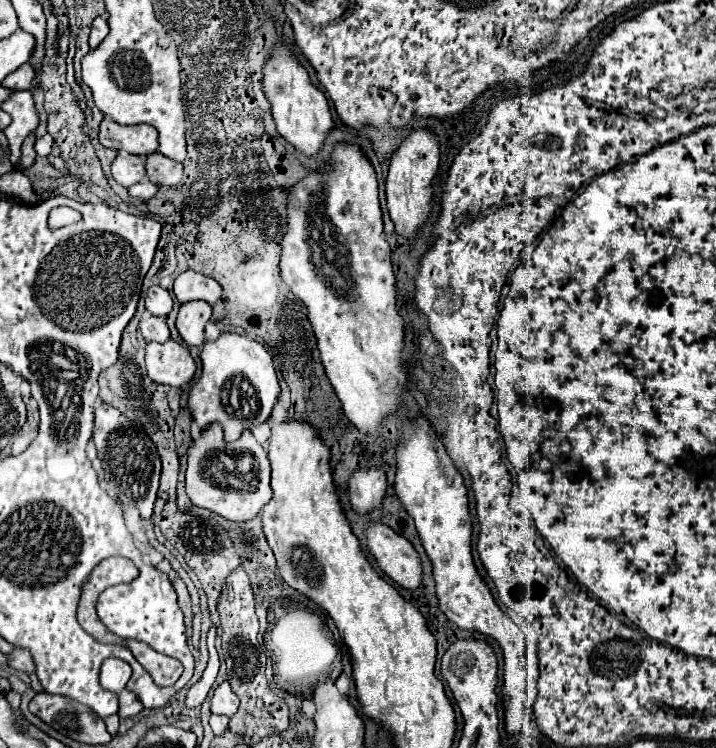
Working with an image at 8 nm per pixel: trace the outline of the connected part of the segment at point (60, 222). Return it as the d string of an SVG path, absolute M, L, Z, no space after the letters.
M58 207L50 213L50 223L48 227L50 229L60 229L60 227L66 227L66 225L72 225L72 223L78 223L80 221L80 213L70 209L70 207Z

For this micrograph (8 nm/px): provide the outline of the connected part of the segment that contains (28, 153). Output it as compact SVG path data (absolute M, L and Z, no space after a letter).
M31 133L26 137L22 144L22 155L20 155L20 163L18 163L18 169L20 171L24 171L26 167L32 167L34 165L34 161L36 161L36 151L34 151L34 145L36 141L36 136L34 133Z

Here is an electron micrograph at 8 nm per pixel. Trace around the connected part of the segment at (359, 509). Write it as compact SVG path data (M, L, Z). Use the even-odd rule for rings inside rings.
M378 467L356 469L348 479L348 495L356 513L370 513L386 493L386 473Z

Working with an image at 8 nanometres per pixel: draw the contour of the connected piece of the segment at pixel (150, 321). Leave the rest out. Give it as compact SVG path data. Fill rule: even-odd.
M144 313L140 319L140 331L144 335L146 341L156 341L156 343L164 343L170 339L170 331L166 325L166 319L158 319L150 313Z

